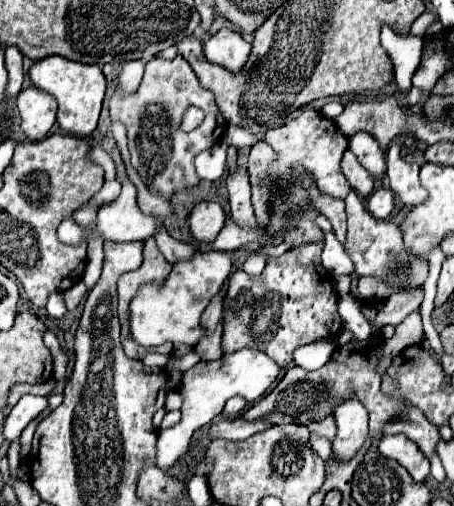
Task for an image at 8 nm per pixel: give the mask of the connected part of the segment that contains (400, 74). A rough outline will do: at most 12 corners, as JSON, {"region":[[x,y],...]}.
{"region":[[382,25],[398,87],[408,91],[420,65],[424,37],[406,41]]}

